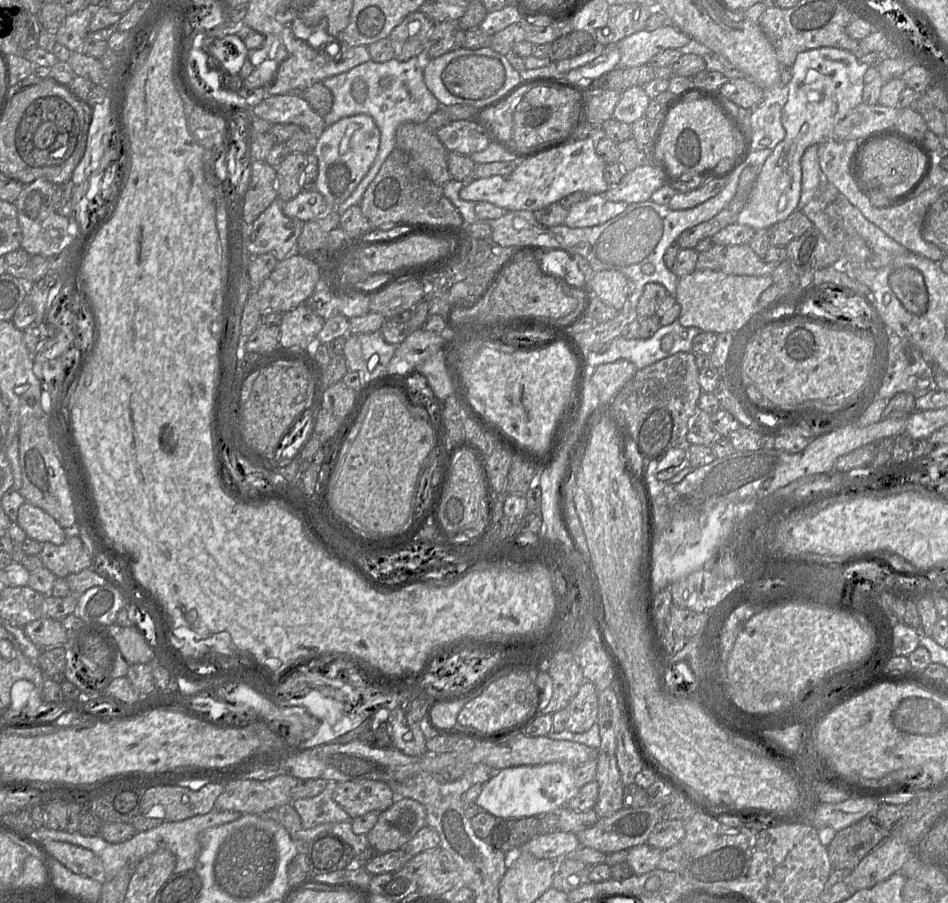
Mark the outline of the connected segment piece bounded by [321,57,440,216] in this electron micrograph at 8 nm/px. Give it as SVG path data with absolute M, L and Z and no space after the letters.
M394 57L387 62L375 62L370 59L370 61L357 65L347 72L326 78L321 82L333 94L332 108L324 117L326 126L330 126L345 117L367 114L374 119L380 130L380 145L375 161L354 192L339 207L335 208L339 211L340 216L350 206L360 205L368 186L375 179L387 157L396 148L396 131L398 127L406 122L424 124L440 108L440 102L428 89L424 81L423 70L425 59L430 58L412 57L407 61L399 61Z

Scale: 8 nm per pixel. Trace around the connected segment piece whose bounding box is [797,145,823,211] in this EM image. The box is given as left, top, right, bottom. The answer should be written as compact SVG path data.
M818 145L809 146L801 157L801 194L797 210L813 199L823 177L818 160Z

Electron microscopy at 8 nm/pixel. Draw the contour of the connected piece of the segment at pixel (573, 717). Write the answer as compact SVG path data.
M584 680L568 708L567 729L574 733L588 731L597 721L598 690L596 686Z

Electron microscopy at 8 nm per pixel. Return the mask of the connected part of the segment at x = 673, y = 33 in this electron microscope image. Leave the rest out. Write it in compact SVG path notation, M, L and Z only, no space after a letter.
M667 23L653 31L638 31L619 41L618 45L618 67L636 67L648 64L652 57L667 49L689 49L691 38Z

